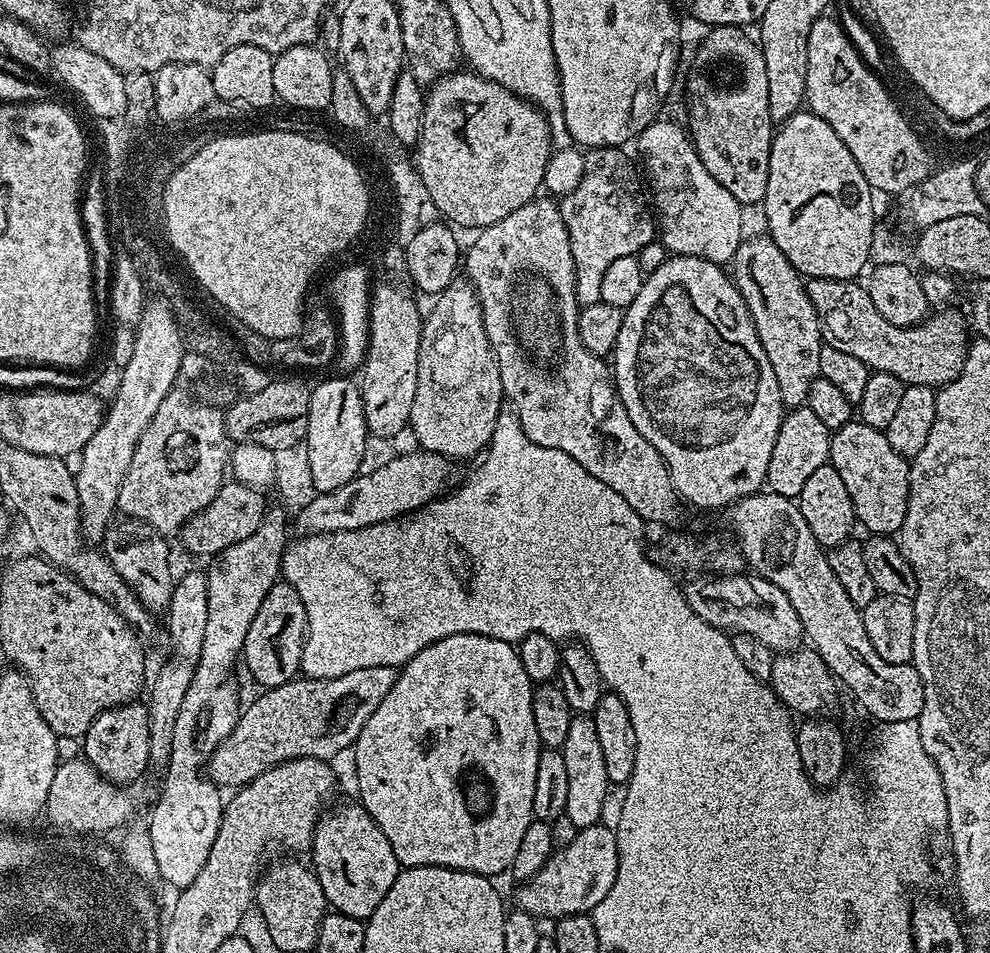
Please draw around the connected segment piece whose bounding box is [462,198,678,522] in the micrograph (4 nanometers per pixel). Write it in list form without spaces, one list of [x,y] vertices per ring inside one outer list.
[[[537,198],[530,201],[526,206],[514,210],[507,218],[502,218],[502,222],[494,222],[494,226],[486,226],[475,233],[476,241],[472,245],[467,245],[466,255],[462,260],[463,271],[468,271],[467,279],[472,287],[476,289],[477,298],[480,300],[482,322],[485,323],[486,334],[489,336],[489,344],[493,350],[493,357],[496,359],[498,374],[501,375],[503,399],[510,405],[511,411],[515,412],[526,438],[538,446],[550,446],[550,450],[562,450],[562,454],[570,454],[582,470],[594,474],[598,482],[606,482],[614,494],[622,494],[626,502],[645,522],[652,520],[672,520],[676,516],[676,504],[678,497],[676,489],[672,486],[672,479],[668,473],[668,468],[664,464],[662,454],[638,434],[634,422],[630,422],[630,414],[626,414],[626,406],[622,406],[620,396],[616,392],[616,382],[612,375],[611,367],[606,363],[605,357],[596,356],[582,342],[580,337],[580,310],[582,305],[576,301],[576,259],[572,256],[572,244],[568,241],[568,231],[562,222],[562,214],[557,201],[543,200]]]

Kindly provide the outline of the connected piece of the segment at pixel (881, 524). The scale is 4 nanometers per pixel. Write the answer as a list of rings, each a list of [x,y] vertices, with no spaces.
[[[854,418],[850,423],[832,432],[830,442],[830,454],[828,463],[838,470],[842,483],[846,485],[846,491],[850,493],[850,502],[856,511],[856,519],[862,525],[864,523],[865,533],[874,536],[892,536],[899,533],[902,522],[906,518],[906,506],[908,505],[908,466],[909,461],[894,446],[890,446],[887,431],[866,426]]]

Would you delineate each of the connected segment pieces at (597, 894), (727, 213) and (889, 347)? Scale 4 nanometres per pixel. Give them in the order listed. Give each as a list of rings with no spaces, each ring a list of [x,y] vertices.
[[[601,822],[579,829],[574,842],[557,847],[546,866],[519,885],[516,892],[519,911],[529,912],[537,918],[591,913],[592,908],[610,894],[610,886],[614,886],[614,878],[618,878],[620,869],[616,833],[606,824]]]
[[[658,118],[639,133],[636,146],[644,164],[644,176],[654,207],[658,239],[663,242],[671,255],[702,257],[719,264],[731,263],[734,253],[744,239],[742,233],[743,207],[721,183],[702,165],[689,133],[674,122]]]
[[[818,278],[817,280],[809,279],[806,287],[808,289],[808,297],[810,302],[814,302],[814,310],[818,314],[818,322],[820,323],[820,335],[823,343],[827,347],[834,350],[843,350],[846,354],[851,354],[852,357],[858,358],[858,362],[862,362],[872,372],[885,372],[886,374],[894,374],[894,378],[898,378],[905,384],[921,384],[933,390],[939,390],[945,384],[950,383],[954,378],[958,378],[958,374],[962,370],[962,362],[966,362],[966,354],[968,353],[968,345],[970,343],[970,328],[964,320],[959,316],[956,310],[933,311],[931,315],[920,321],[918,324],[912,324],[908,328],[902,326],[894,326],[890,322],[886,322],[886,318],[882,318],[882,314],[878,314],[878,309],[874,306],[874,302],[870,302],[870,294],[867,287],[863,283],[856,280],[831,280],[830,278]]]

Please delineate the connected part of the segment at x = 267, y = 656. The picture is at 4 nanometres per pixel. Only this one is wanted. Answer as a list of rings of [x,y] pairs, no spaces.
[[[277,582],[262,598],[262,606],[258,606],[258,614],[254,614],[254,622],[250,622],[250,630],[246,630],[246,642],[242,653],[242,664],[261,685],[261,689],[277,688],[286,682],[297,679],[304,649],[305,610],[302,598],[298,598],[298,590],[294,586]]]

